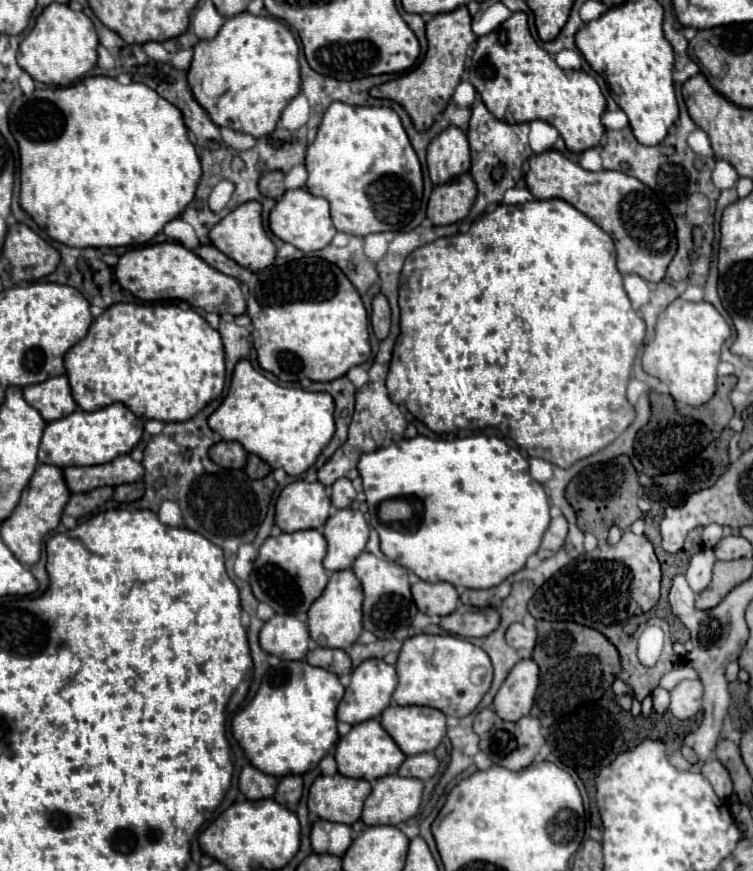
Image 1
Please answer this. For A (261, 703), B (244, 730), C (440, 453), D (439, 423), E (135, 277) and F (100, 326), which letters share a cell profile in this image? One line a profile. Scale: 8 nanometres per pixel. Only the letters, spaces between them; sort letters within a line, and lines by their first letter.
A B
C
D
E
F

